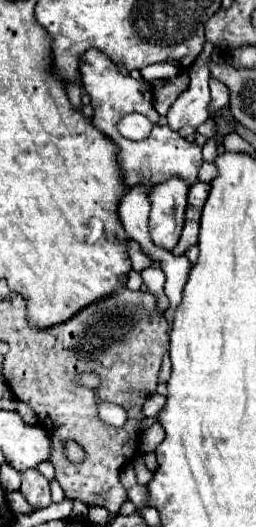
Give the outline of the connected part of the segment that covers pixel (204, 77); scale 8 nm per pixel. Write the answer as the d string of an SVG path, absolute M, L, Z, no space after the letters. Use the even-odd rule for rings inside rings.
M206 41L202 53L198 55L196 63L190 69L190 87L172 103L166 115L168 127L172 131L180 131L186 125L196 129L204 121L208 121L208 103L210 103L210 91L208 91L210 67L208 65L212 61L212 53L214 53L214 45Z

